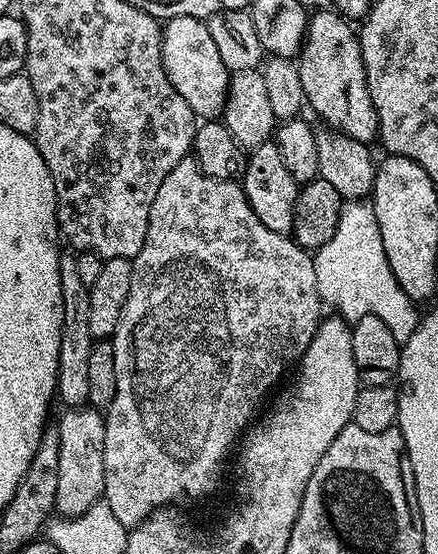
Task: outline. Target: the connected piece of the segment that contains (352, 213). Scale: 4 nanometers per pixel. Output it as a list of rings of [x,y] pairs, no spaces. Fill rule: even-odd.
[[[366,201],[343,202],[342,211],[338,214],[336,233],[332,233],[332,241],[328,241],[313,256],[316,269],[316,289],[320,293],[323,304],[327,308],[335,307],[337,314],[347,321],[360,317],[380,317],[384,325],[388,325],[389,332],[398,344],[404,344],[408,337],[418,328],[420,311],[417,311],[415,300],[400,289],[392,269],[388,265],[388,257],[384,253],[384,241],[380,241],[380,229],[376,225],[376,213],[373,206]]]

